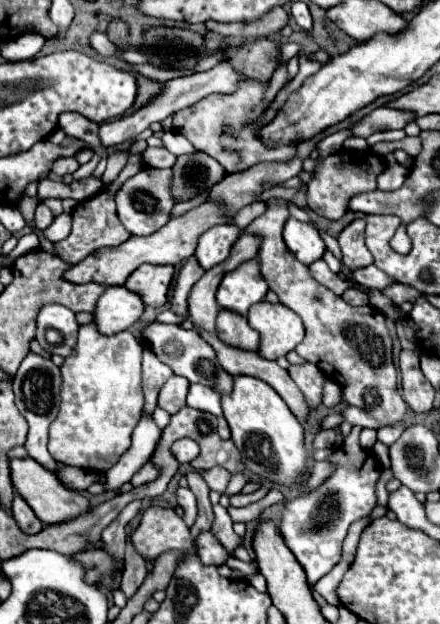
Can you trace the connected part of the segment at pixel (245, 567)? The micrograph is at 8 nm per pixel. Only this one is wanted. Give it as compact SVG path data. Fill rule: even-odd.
M230 558L230 560L228 560L228 566L234 568L234 570L238 570L238 572L242 572L244 578L248 578L248 576L252 576L252 574L258 572L258 562L256 562L256 560L252 560L252 562L242 562L242 560L238 560L238 558Z

